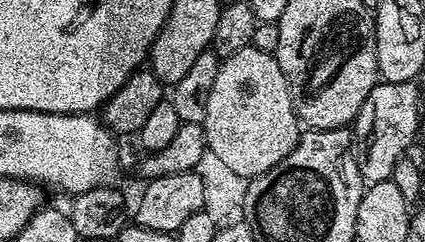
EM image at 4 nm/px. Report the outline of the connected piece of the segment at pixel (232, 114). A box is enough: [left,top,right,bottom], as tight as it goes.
[203,45,303,181]

